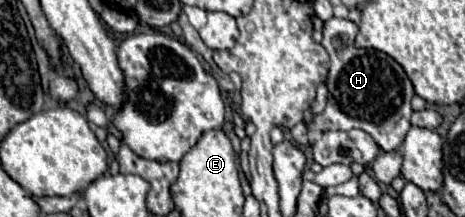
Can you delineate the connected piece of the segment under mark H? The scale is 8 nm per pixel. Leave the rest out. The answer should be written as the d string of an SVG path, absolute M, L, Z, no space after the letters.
M330 18L324 24L324 40L322 46L330 54L330 74L326 80L328 86L328 104L324 114L314 116L310 130L326 132L326 130L352 130L360 128L368 132L382 150L396 150L410 130L410 100L414 96L414 88L404 68L380 52L362 50L354 46L354 38L358 34L358 26L350 20Z

